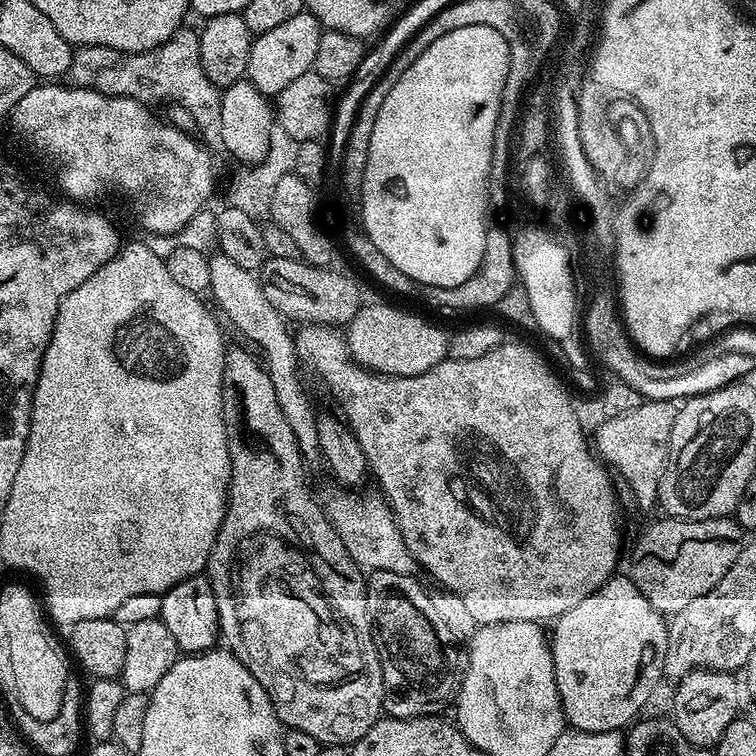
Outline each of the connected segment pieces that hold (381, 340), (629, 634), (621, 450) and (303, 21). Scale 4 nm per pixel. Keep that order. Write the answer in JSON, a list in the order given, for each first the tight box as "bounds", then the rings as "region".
[{"bounds":[346,303,449,376],"region":[[[365,303],[354,314],[354,318],[346,325],[346,339],[348,353],[357,364],[367,371],[379,372],[382,376],[417,376],[434,366],[441,364],[448,356],[449,333],[444,333],[436,324],[415,316],[412,312],[403,312],[392,304],[368,304]]]},{"bounds":[550,574,668,731],"region":[[[613,574],[590,598],[582,598],[574,610],[566,610],[550,628],[554,658],[554,678],[562,702],[564,719],[579,731],[621,731],[641,715],[644,703],[652,696],[664,676],[668,649],[665,617],[638,590],[627,575]]]},{"bounds":[595,400,677,508],"region":[[[644,400],[638,406],[638,410],[630,410],[630,414],[618,414],[601,419],[601,424],[596,428],[595,455],[617,477],[624,476],[625,482],[630,487],[640,488],[636,492],[636,500],[644,508],[657,503],[658,497],[653,485],[659,480],[664,464],[668,460],[670,430],[674,426],[677,411],[677,405],[673,401]]]},{"bounds":[246,10,321,98],"region":[[[307,10],[294,14],[287,22],[274,26],[274,30],[259,33],[250,46],[248,71],[246,79],[262,93],[262,95],[275,98],[279,96],[294,78],[302,78],[302,74],[312,71],[314,54],[318,50],[318,38],[321,34],[320,23],[314,14]]]}]

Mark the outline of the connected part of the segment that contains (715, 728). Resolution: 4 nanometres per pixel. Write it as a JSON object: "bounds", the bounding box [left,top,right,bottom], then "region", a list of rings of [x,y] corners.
{"bounds":[671,668,742,749],"region":[[[697,668],[679,677],[676,693],[672,696],[671,719],[682,730],[686,742],[699,748],[711,749],[722,738],[726,726],[737,719],[742,688],[737,677],[730,672],[715,672],[712,668]]]}

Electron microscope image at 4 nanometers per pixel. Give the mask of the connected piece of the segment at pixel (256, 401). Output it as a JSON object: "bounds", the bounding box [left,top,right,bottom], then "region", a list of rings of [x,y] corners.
{"bounds":[206,347,384,746],"region":[[[246,347],[244,351],[232,352],[232,356],[226,358],[224,374],[222,418],[224,444],[228,447],[232,459],[232,481],[228,487],[228,508],[224,512],[222,526],[216,535],[206,569],[206,575],[214,590],[214,602],[220,619],[220,636],[228,651],[240,659],[242,666],[246,666],[250,674],[254,674],[254,678],[258,678],[262,690],[266,690],[274,706],[276,717],[280,719],[285,729],[303,730],[304,733],[318,738],[321,746],[351,746],[362,738],[362,734],[366,734],[366,730],[370,730],[370,726],[374,726],[376,721],[381,719],[384,707],[384,675],[380,655],[376,652],[376,641],[372,639],[372,624],[368,621],[366,606],[368,589],[365,573],[351,560],[346,546],[332,528],[321,505],[316,505],[316,500],[312,497],[307,482],[304,481],[306,468],[302,463],[300,447],[294,438],[294,430],[290,430],[286,414],[282,414],[278,406],[274,382],[270,382],[267,368],[263,367],[261,361]]]}

